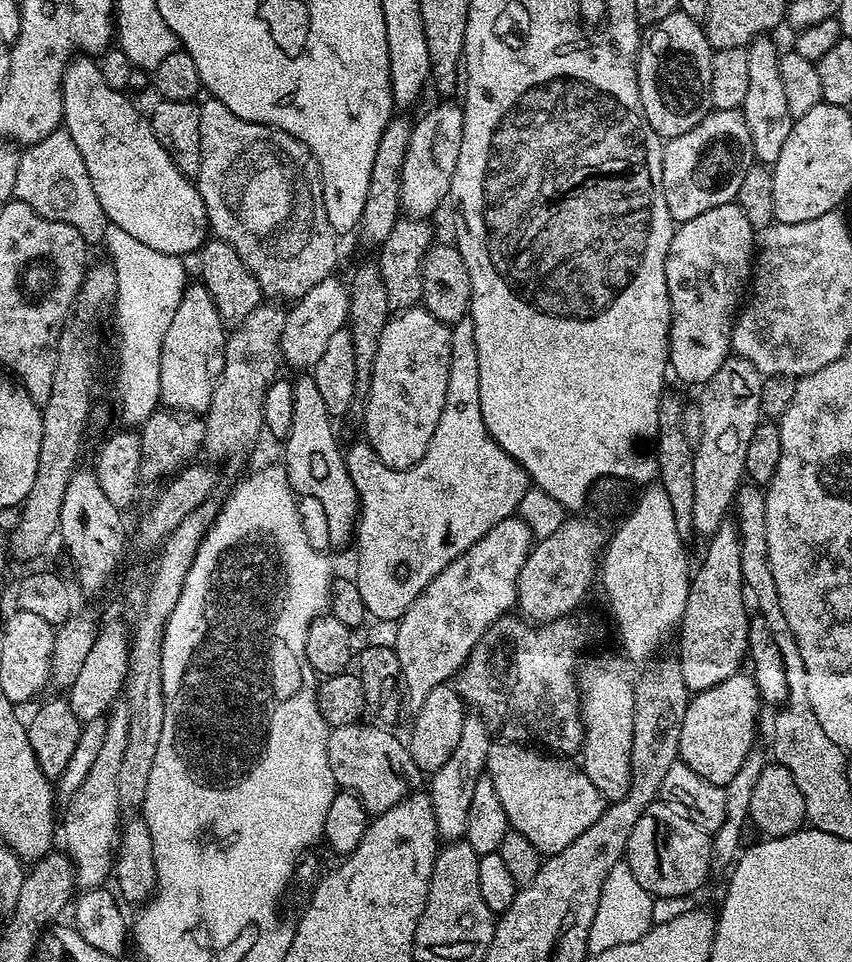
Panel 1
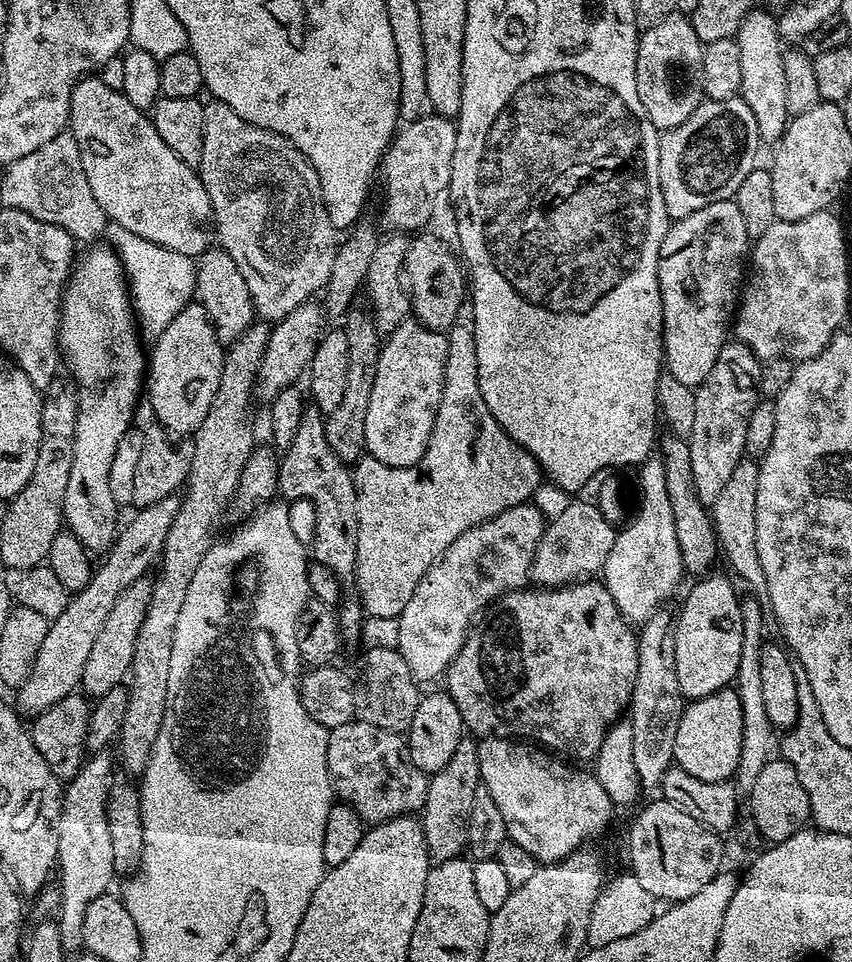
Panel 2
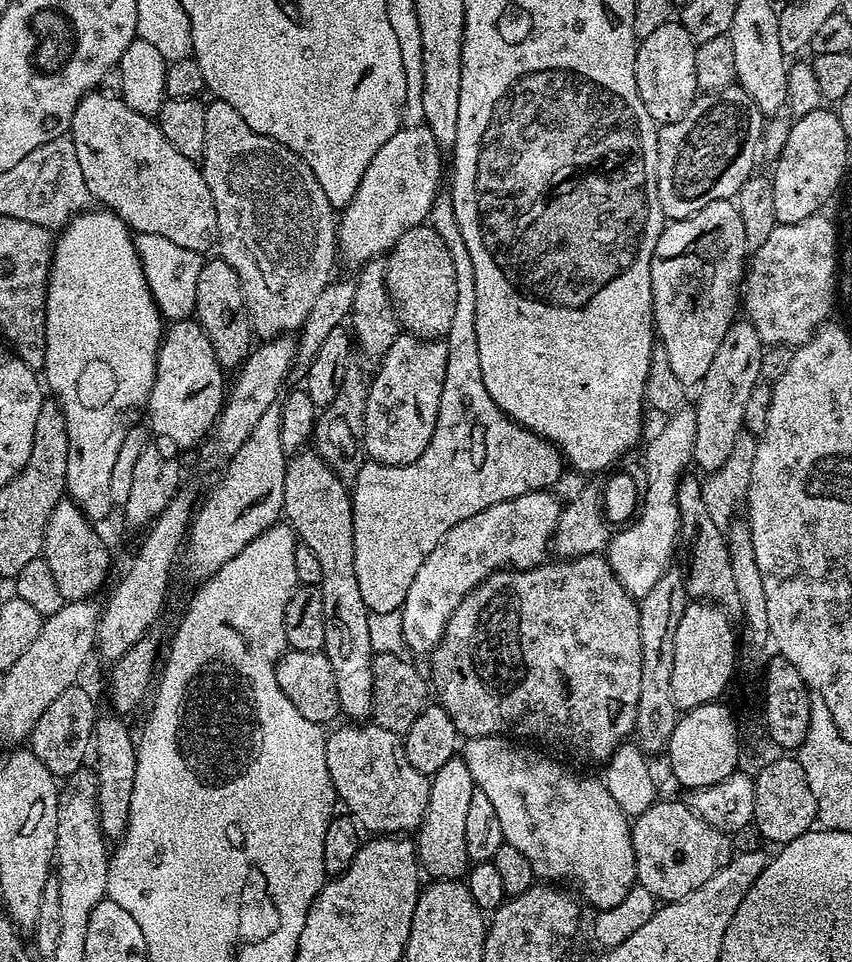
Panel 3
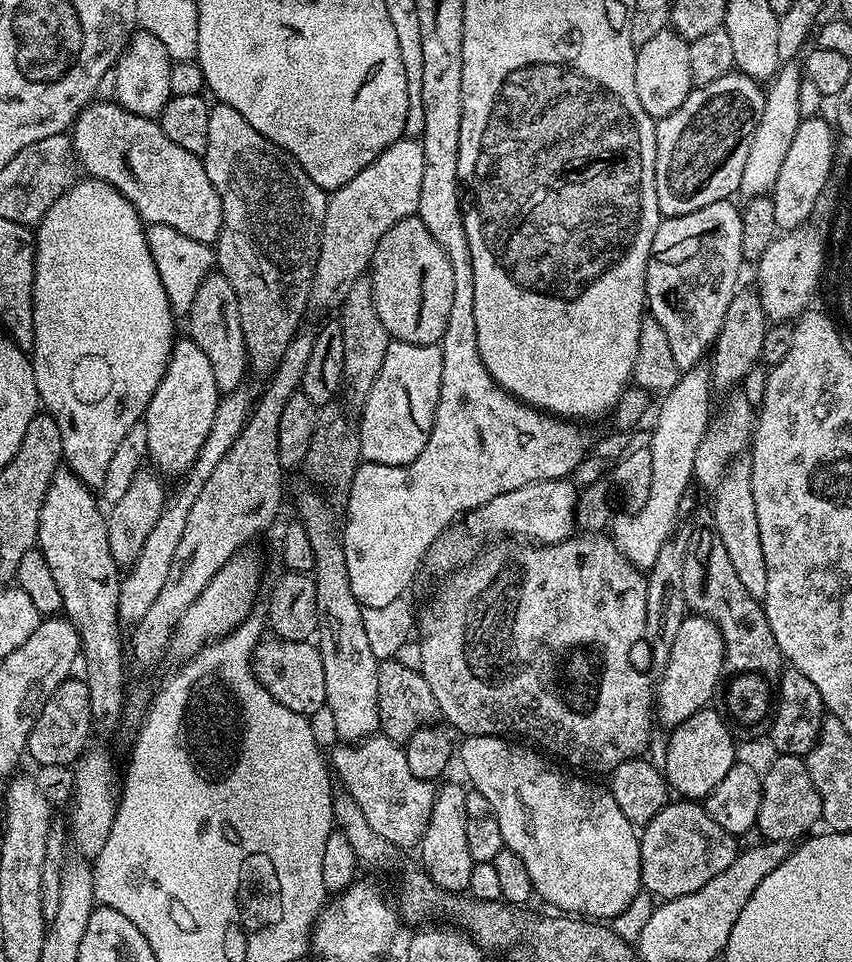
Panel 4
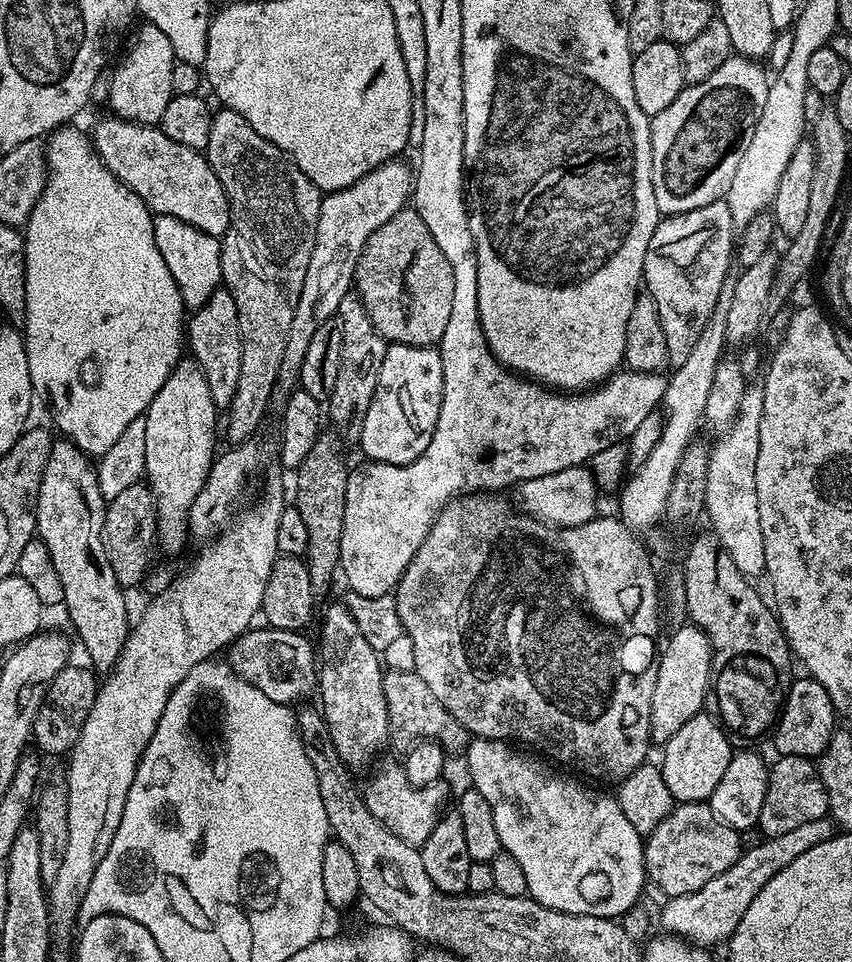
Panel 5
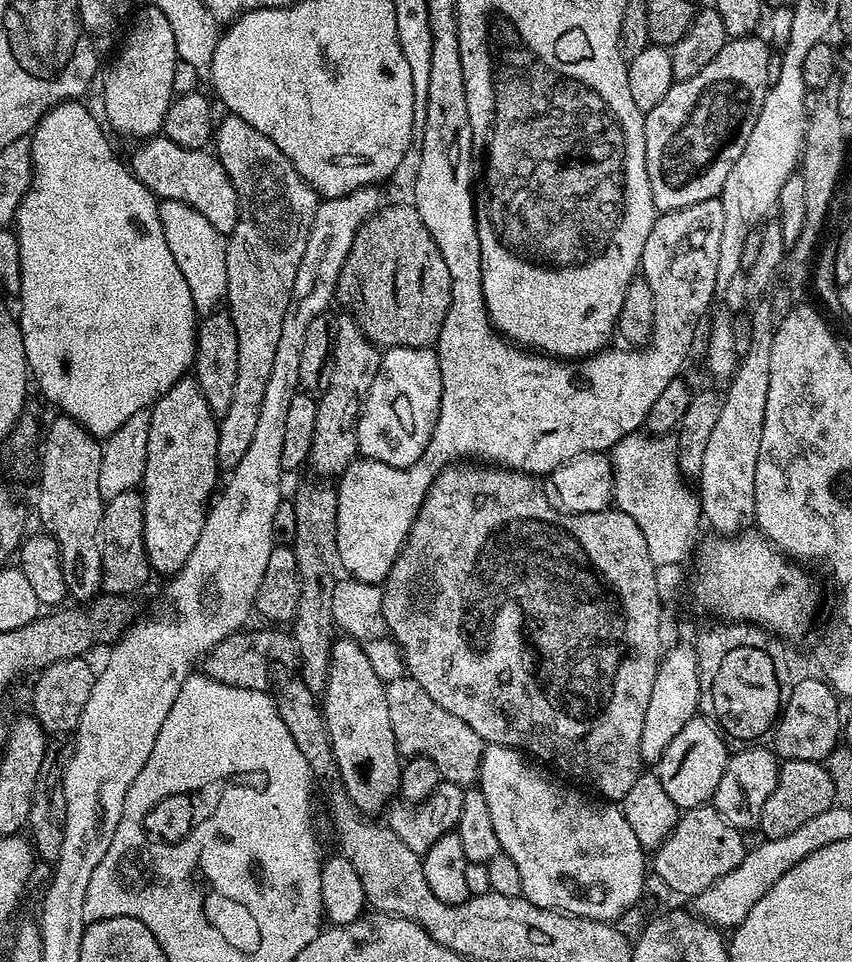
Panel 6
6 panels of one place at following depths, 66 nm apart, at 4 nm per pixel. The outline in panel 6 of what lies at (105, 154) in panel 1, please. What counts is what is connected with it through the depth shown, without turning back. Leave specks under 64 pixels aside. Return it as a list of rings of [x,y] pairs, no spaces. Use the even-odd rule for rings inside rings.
[[[157,134],[137,143],[135,147],[136,149],[132,152],[132,160],[130,159],[131,170],[157,198],[160,200],[182,200],[194,210],[198,210],[198,214],[202,214],[202,218],[206,218],[206,222],[210,222],[210,226],[214,226],[214,230],[231,234],[238,222],[238,210],[240,209],[238,194],[234,194],[230,174],[226,174],[222,162],[215,154],[198,148],[183,148],[170,142],[163,134]]]

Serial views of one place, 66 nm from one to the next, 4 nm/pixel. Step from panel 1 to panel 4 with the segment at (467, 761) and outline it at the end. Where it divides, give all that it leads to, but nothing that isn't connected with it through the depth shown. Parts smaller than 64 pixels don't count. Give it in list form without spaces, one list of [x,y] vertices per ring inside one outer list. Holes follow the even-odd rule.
[[[463,783],[443,784],[436,789],[434,810],[430,810],[430,826],[426,826],[426,834],[422,834],[418,845],[419,863],[423,872],[442,890],[464,894],[470,886],[470,870],[474,870],[476,865],[470,858],[466,842],[466,788]]]

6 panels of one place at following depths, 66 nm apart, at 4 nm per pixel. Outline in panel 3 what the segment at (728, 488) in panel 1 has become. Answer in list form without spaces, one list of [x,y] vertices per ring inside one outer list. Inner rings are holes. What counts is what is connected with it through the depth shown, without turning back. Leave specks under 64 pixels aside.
[[[747,318],[733,320],[730,330],[726,330],[726,335],[722,338],[722,343],[719,344],[718,350],[710,362],[710,370],[706,370],[706,374],[699,382],[698,391],[700,393],[696,396],[696,404],[694,403],[696,433],[694,434],[692,458],[695,467],[704,468],[705,473],[718,470],[722,466],[722,462],[726,462],[726,458],[730,458],[730,450],[734,450],[734,442],[740,437],[740,433],[745,431],[746,402],[749,401],[750,392],[755,384],[762,380],[760,371],[762,370],[762,354],[765,347],[762,338],[758,338],[758,330],[754,330],[751,320]]]

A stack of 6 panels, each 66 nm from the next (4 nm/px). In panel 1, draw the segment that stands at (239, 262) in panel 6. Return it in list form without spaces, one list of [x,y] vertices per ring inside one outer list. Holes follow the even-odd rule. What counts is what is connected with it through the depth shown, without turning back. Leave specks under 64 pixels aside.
[[[208,98],[200,104],[200,121],[198,122],[200,131],[200,141],[202,142],[202,166],[198,174],[194,177],[194,183],[200,189],[200,197],[204,199],[206,214],[208,215],[209,229],[214,233],[215,239],[225,240],[234,250],[238,250],[238,258],[246,262],[248,269],[258,278],[258,286],[261,293],[268,298],[280,298],[285,296],[288,302],[295,302],[309,292],[318,282],[322,282],[327,276],[333,275],[336,268],[336,240],[337,233],[332,231],[330,222],[326,218],[326,206],[322,198],[322,182],[320,181],[320,167],[318,162],[310,154],[310,150],[298,138],[286,134],[277,128],[271,128],[265,124],[255,124],[246,122],[238,118],[231,110],[223,104],[221,100]]]

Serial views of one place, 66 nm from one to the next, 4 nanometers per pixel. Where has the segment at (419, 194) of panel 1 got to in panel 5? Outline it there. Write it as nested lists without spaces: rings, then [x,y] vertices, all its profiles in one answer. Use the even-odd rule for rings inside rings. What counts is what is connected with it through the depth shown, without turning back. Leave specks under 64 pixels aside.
[[[400,158],[390,160],[370,170],[370,174],[358,178],[358,182],[337,192],[327,193],[321,199],[314,254],[310,254],[306,282],[302,282],[298,310],[294,310],[294,322],[290,322],[286,350],[282,353],[282,364],[278,366],[277,393],[297,391],[306,350],[310,350],[310,342],[317,330],[335,317],[338,302],[353,291],[356,267],[370,234],[386,226],[386,222],[390,222],[390,218],[394,218],[394,214],[401,212],[409,203],[414,192],[414,172],[402,161]]]

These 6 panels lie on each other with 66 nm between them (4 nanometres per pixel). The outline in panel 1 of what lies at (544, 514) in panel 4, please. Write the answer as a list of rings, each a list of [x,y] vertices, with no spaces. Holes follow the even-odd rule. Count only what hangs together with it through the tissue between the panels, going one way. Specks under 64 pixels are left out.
[[[519,515],[498,522],[494,530],[474,542],[470,550],[466,550],[457,560],[450,562],[450,566],[446,566],[442,574],[434,577],[430,586],[426,586],[426,590],[418,594],[406,614],[400,617],[395,652],[400,663],[399,679],[406,689],[406,708],[407,711],[409,708],[409,713],[417,712],[422,702],[426,702],[426,694],[430,694],[434,686],[449,683],[463,668],[470,650],[474,650],[474,646],[488,633],[488,627],[498,617],[511,613],[517,607],[518,574],[522,574],[523,563],[526,562],[533,545],[534,537],[530,526],[526,526],[526,522]]]

